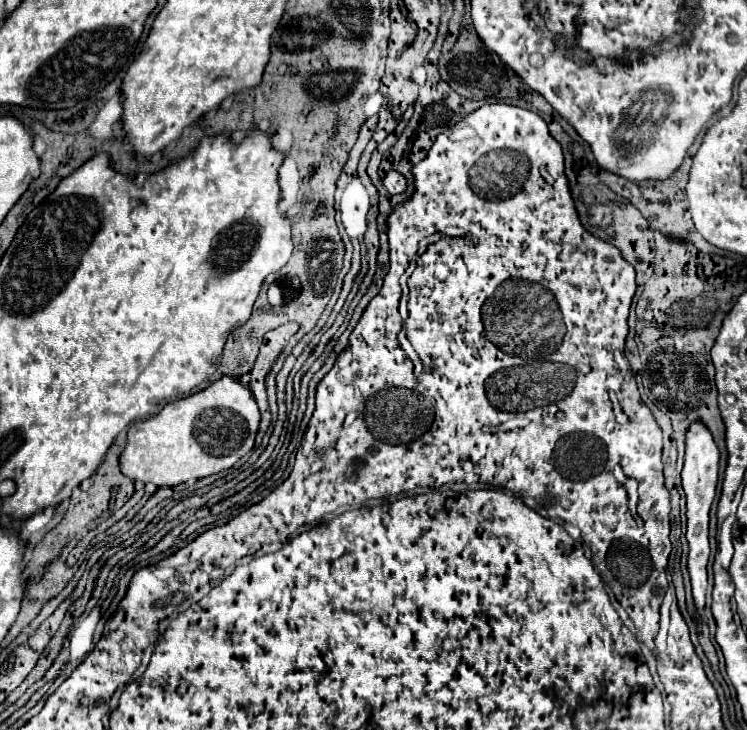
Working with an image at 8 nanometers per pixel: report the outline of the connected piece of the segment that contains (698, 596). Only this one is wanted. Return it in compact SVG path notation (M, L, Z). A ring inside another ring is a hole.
M695 419L687 427L685 435L685 465L681 471L683 479L683 491L687 497L687 543L689 543L689 575L693 585L693 601L697 607L697 613L703 613L705 609L705 595L707 595L707 563L709 563L709 511L711 503L715 499L717 479L719 479L719 449L713 441L713 435L709 427Z

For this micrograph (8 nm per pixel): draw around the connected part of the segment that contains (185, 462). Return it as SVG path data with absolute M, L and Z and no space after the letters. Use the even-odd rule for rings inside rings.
M221 377L219 381L211 383L207 389L197 391L175 403L169 403L157 415L133 423L127 435L127 447L119 457L121 471L133 481L155 483L157 487L171 487L187 483L191 479L201 479L213 473L227 471L231 465L235 465L243 455L247 455L253 449L251 441L255 441L259 423L261 423L261 413L253 393L247 387L243 387L235 377ZM211 449L225 451L225 455L209 455L207 451Z

